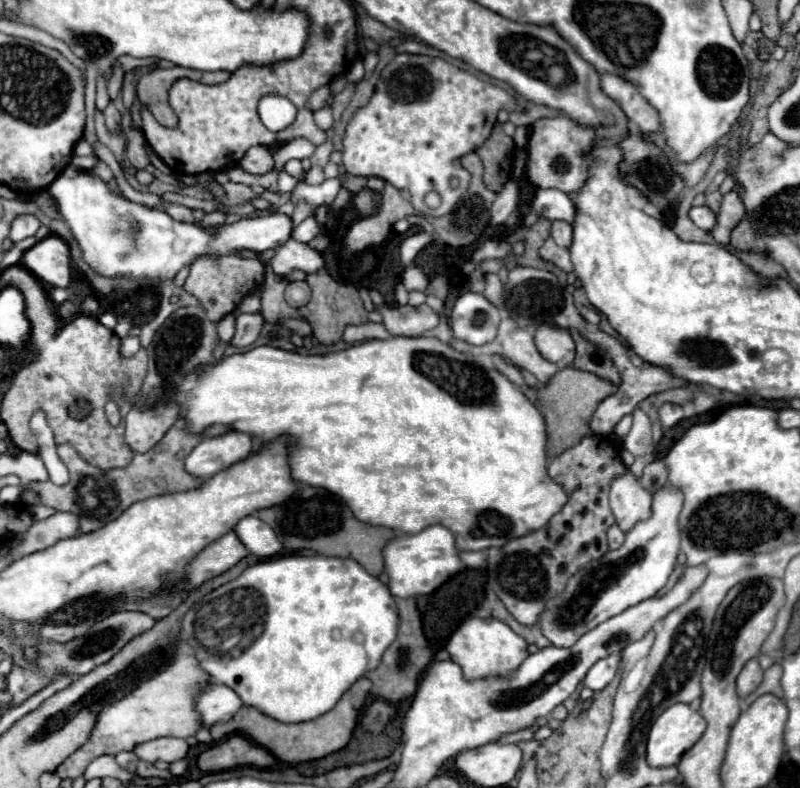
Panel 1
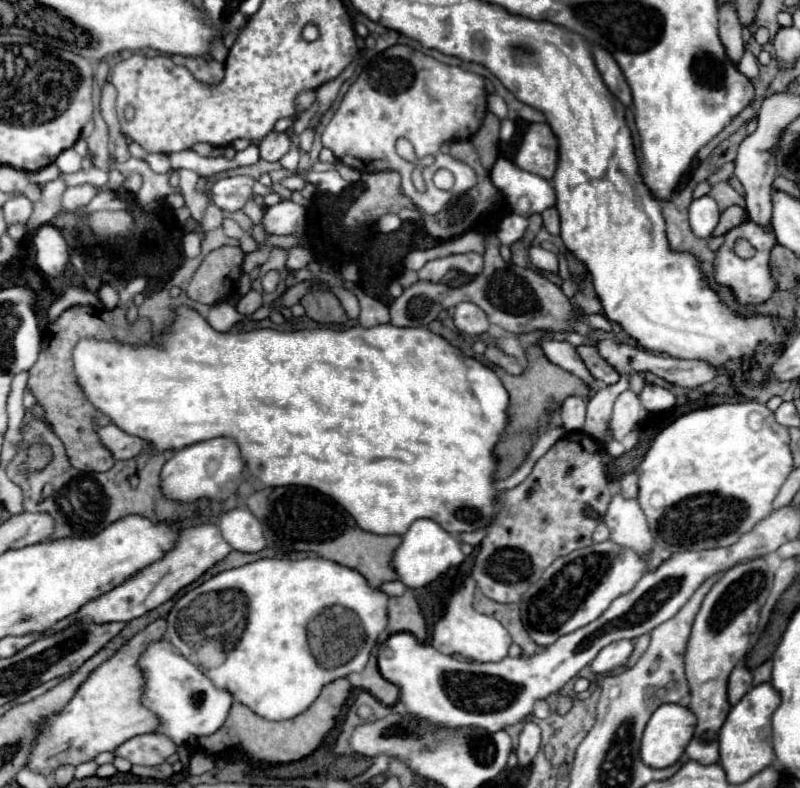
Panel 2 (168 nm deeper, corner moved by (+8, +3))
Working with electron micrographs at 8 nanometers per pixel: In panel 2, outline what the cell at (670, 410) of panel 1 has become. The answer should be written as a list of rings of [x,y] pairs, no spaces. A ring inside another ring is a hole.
[[[645,386],[643,392],[641,392],[641,404],[643,408],[649,412],[649,414],[659,414],[659,412],[667,412],[669,408],[673,408],[677,404],[675,396],[661,388],[661,386]]]

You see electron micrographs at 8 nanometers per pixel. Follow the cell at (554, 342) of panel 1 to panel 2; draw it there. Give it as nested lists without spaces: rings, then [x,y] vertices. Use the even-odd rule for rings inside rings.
[[[539,340],[539,346],[543,350],[543,354],[557,366],[561,366],[563,370],[579,376],[587,386],[593,384],[593,376],[589,374],[589,370],[585,368],[585,364],[581,362],[581,358],[577,356],[575,346],[571,346],[569,342],[561,342],[561,340]]]

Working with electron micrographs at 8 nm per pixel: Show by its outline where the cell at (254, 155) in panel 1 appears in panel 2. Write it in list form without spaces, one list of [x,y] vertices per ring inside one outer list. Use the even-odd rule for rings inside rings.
[[[271,132],[259,144],[259,156],[261,156],[261,160],[277,162],[289,152],[289,148],[291,148],[291,142],[289,142],[287,134],[273,134]]]

